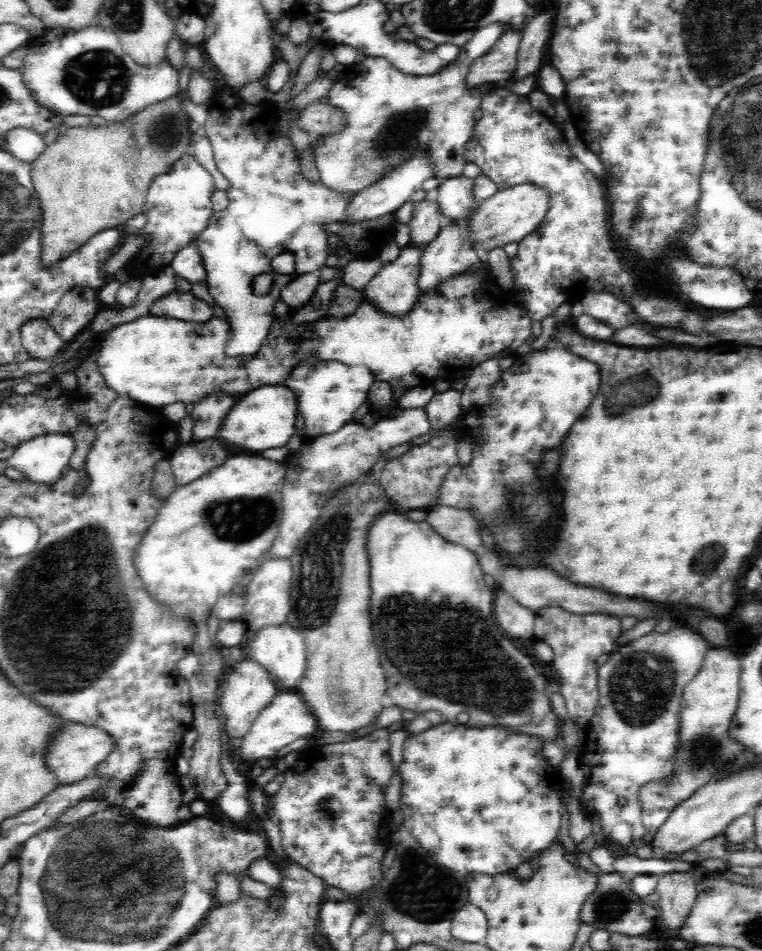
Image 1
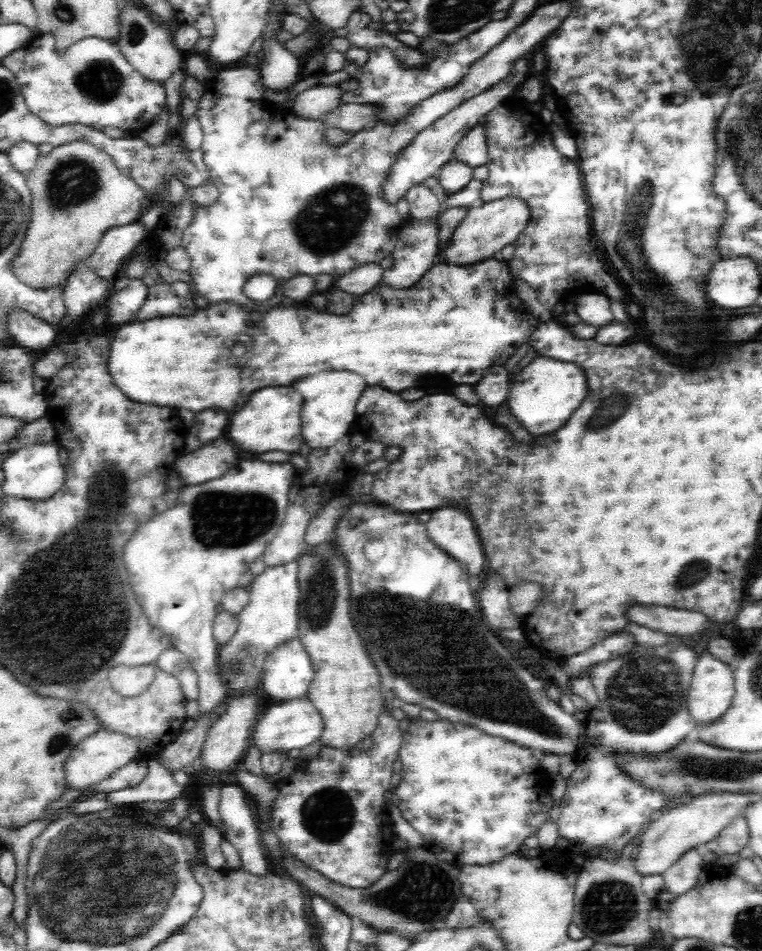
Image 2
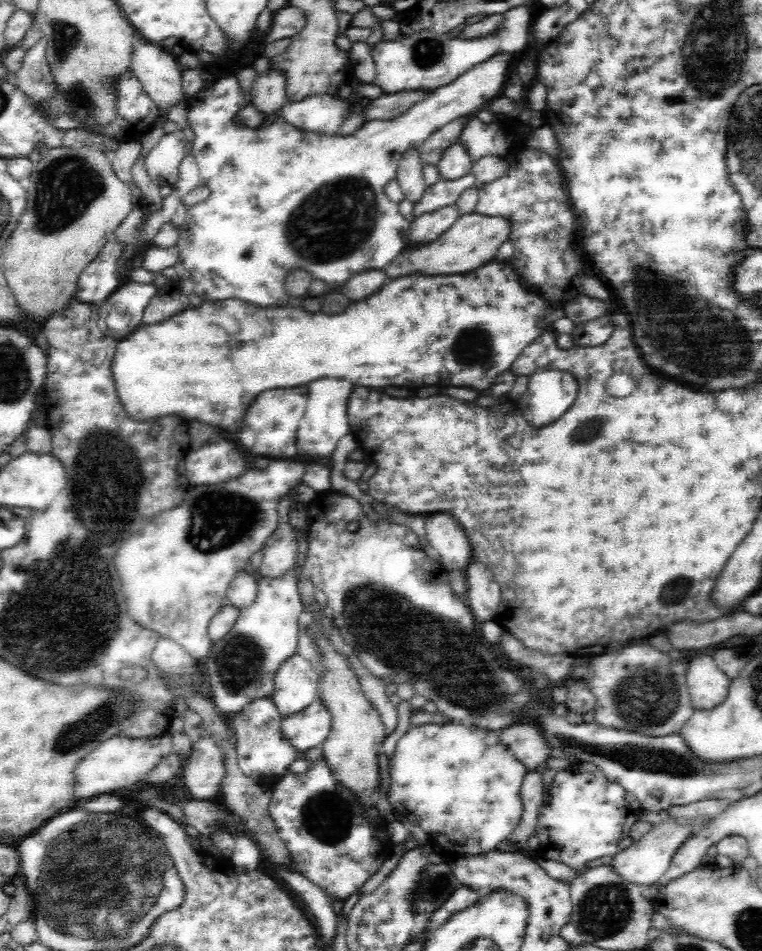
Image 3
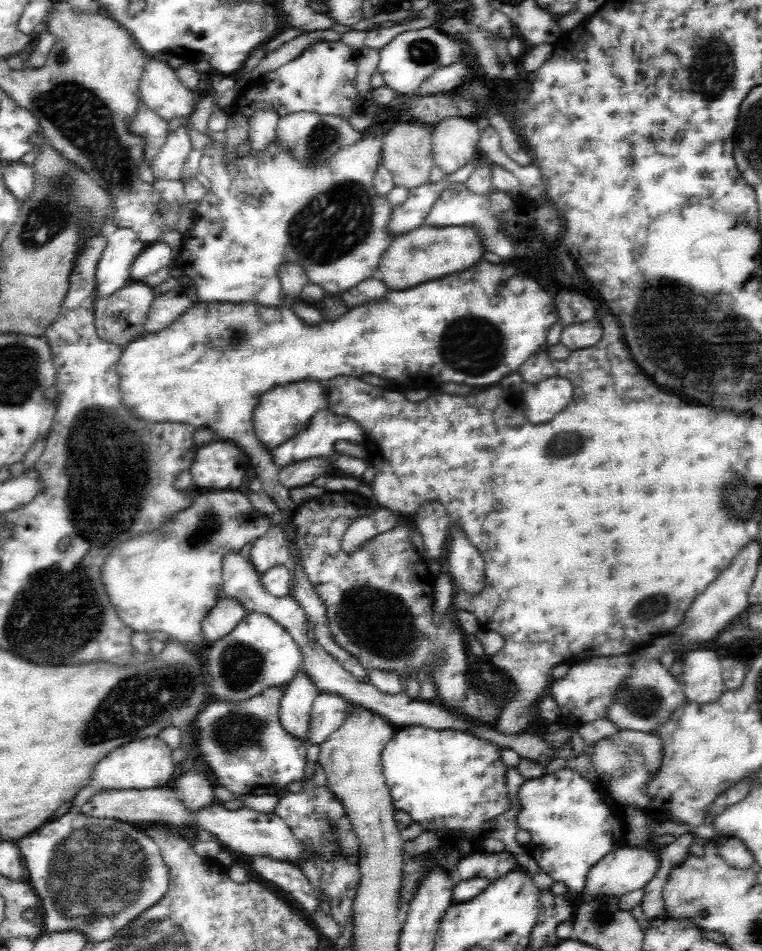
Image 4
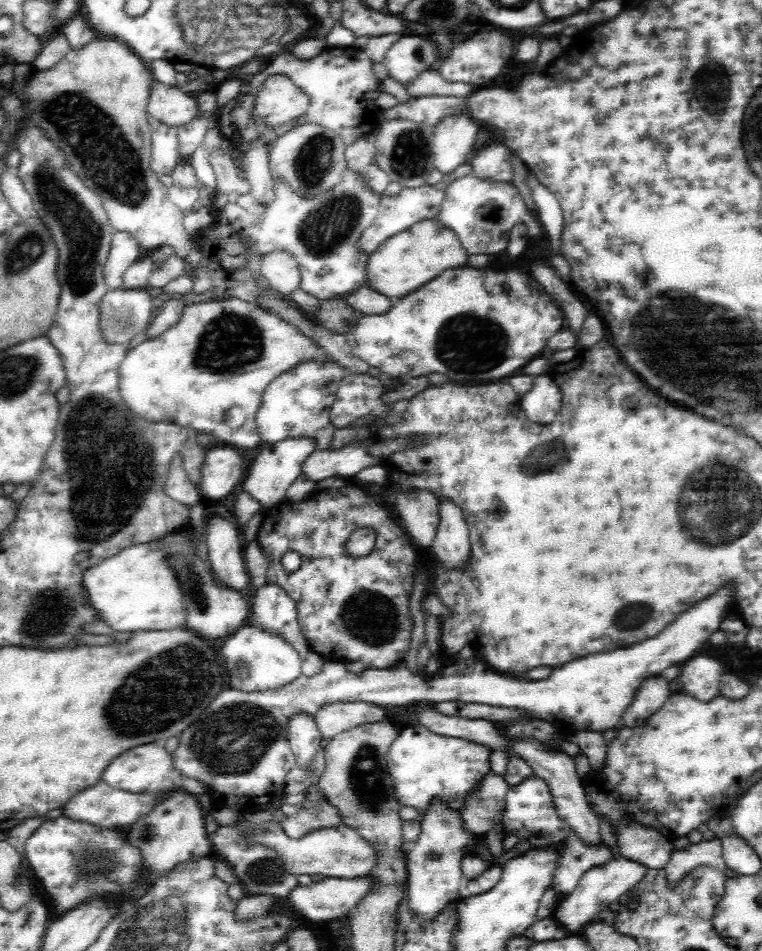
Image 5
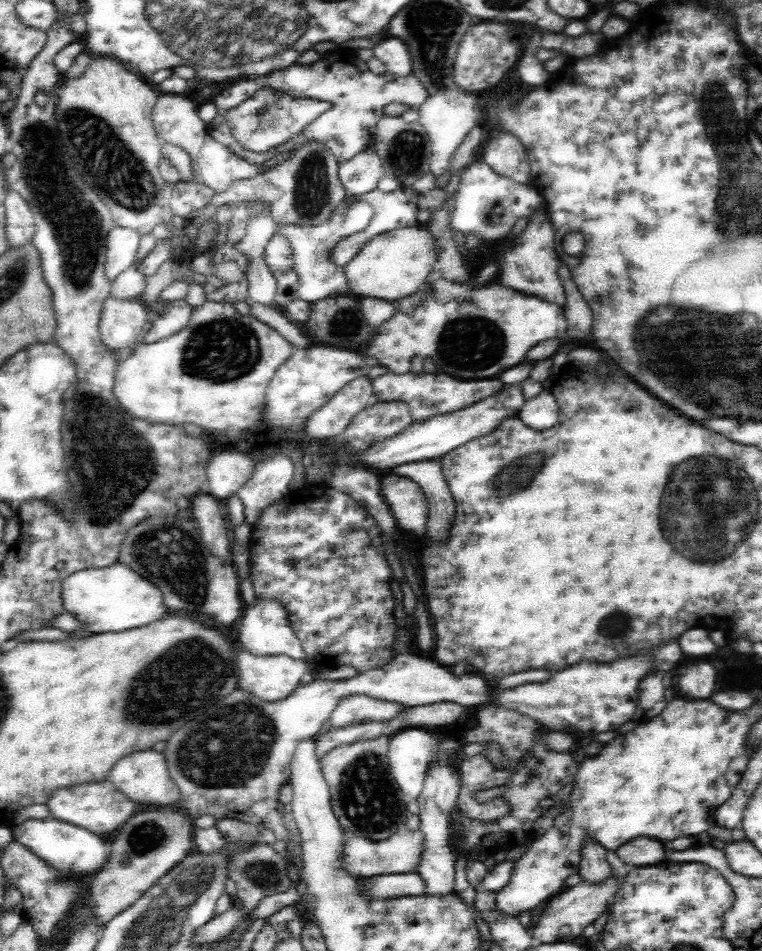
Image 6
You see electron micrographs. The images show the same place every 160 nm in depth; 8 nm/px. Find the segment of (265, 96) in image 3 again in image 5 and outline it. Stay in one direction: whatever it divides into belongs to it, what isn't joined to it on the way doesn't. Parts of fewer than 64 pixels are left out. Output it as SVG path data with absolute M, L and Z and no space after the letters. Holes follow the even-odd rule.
M258 139L251 144L251 149L245 154L245 178L250 184L250 190L246 195L235 198L233 203L251 211L252 214L264 214L273 193L268 158L264 143Z

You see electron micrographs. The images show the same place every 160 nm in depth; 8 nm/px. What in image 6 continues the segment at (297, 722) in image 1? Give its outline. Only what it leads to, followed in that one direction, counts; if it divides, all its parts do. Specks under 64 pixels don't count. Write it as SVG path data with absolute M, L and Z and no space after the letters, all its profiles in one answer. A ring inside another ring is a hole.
M356 694L336 705L329 716L334 728L344 729L356 722L386 722L396 718L405 707L396 702L377 701L364 694Z

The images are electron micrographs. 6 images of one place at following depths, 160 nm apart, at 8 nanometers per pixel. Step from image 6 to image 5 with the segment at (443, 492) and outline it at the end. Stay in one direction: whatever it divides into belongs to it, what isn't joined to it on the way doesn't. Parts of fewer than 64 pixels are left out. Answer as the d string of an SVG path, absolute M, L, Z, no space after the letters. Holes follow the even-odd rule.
M438 497L439 525L430 550L445 568L462 568L470 559L468 527L460 507L446 497Z

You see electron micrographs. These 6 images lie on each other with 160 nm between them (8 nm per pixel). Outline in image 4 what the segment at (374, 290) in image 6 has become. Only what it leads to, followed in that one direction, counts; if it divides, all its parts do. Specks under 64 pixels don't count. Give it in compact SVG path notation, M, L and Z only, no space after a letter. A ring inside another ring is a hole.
M421 225L415 230L396 235L380 257L377 277L389 290L406 290L420 283L438 279L453 272L466 270L474 266L480 256L486 251L478 228L470 226L432 227Z

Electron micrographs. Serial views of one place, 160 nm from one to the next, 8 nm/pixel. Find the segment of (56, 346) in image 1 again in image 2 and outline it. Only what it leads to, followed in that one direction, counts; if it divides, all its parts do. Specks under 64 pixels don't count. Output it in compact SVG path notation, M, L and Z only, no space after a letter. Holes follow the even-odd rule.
M15 309L10 313L7 317L7 327L11 342L30 348L38 354L55 345L59 334L57 327L22 309Z

